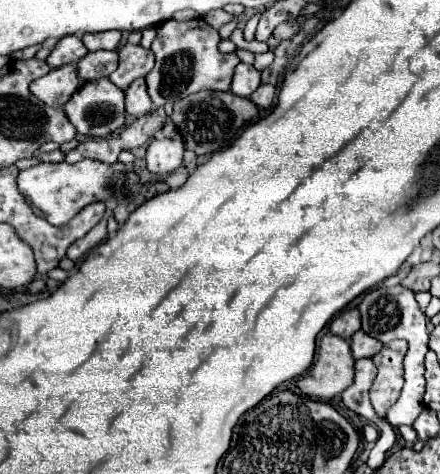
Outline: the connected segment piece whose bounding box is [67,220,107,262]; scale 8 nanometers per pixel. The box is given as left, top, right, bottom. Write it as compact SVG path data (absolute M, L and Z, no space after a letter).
M101 220L101 224L97 224L97 228L93 228L89 234L85 234L83 238L79 238L77 242L73 242L69 248L67 248L67 258L71 258L73 262L79 260L81 256L85 256L93 246L97 246L107 234L107 222Z

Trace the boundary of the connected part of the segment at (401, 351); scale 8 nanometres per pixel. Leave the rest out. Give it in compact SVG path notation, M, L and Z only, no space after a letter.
M393 340L373 356L379 374L371 386L371 404L375 412L385 418L387 410L397 402L403 388L403 356L407 352L405 340Z

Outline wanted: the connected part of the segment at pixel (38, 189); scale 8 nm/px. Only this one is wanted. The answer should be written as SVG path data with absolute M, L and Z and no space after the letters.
M81 160L75 164L59 162L47 164L39 162L35 166L21 170L17 176L19 192L35 207L53 226L65 226L81 208L91 202L105 202L107 198L125 198L129 188L137 184L137 174L133 166L125 164L105 164L99 160Z

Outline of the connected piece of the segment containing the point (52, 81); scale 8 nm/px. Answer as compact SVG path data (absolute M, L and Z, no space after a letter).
M65 64L61 68L53 68L43 78L37 78L31 84L31 92L49 106L63 108L63 104L71 98L71 94L81 86L77 78L77 68L73 64Z

